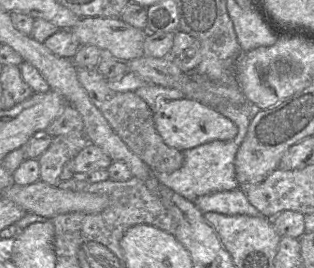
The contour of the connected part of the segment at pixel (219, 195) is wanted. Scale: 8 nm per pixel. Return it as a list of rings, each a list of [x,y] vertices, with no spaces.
[[[240,187],[229,191],[214,192],[200,196],[195,199],[194,203],[202,213],[217,212],[228,216],[239,214],[253,217],[262,216],[262,214],[251,205],[244,190]]]

